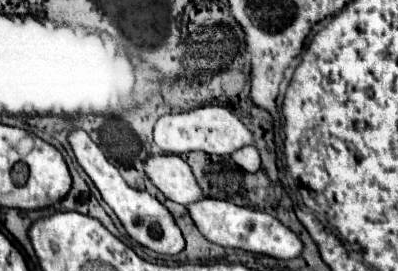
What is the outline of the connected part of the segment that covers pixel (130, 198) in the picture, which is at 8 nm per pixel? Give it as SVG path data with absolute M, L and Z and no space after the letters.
M75 128L69 132L69 144L75 152L75 158L79 162L79 166L87 172L87 176L91 178L91 182L95 184L95 188L101 192L101 198L111 206L111 210L117 214L117 218L121 220L123 228L127 230L127 234L141 246L159 252L159 254L179 254L185 248L185 240L181 230L177 228L177 224L173 222L173 216L169 214L169 210L157 200L153 198L149 192L139 192L127 186L127 182L121 178L119 170L105 158L105 154L99 150L99 146L89 138L89 134L81 128Z

